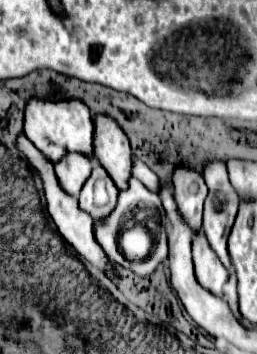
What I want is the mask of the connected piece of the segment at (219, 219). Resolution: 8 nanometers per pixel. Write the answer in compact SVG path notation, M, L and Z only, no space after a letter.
M210 160L204 166L204 178L208 184L208 198L204 204L204 222L202 230L208 236L210 246L218 254L220 262L226 266L228 272L234 272L234 266L230 262L230 254L226 248L226 240L230 234L230 228L234 224L240 198L232 184L228 182L226 162L222 160Z

